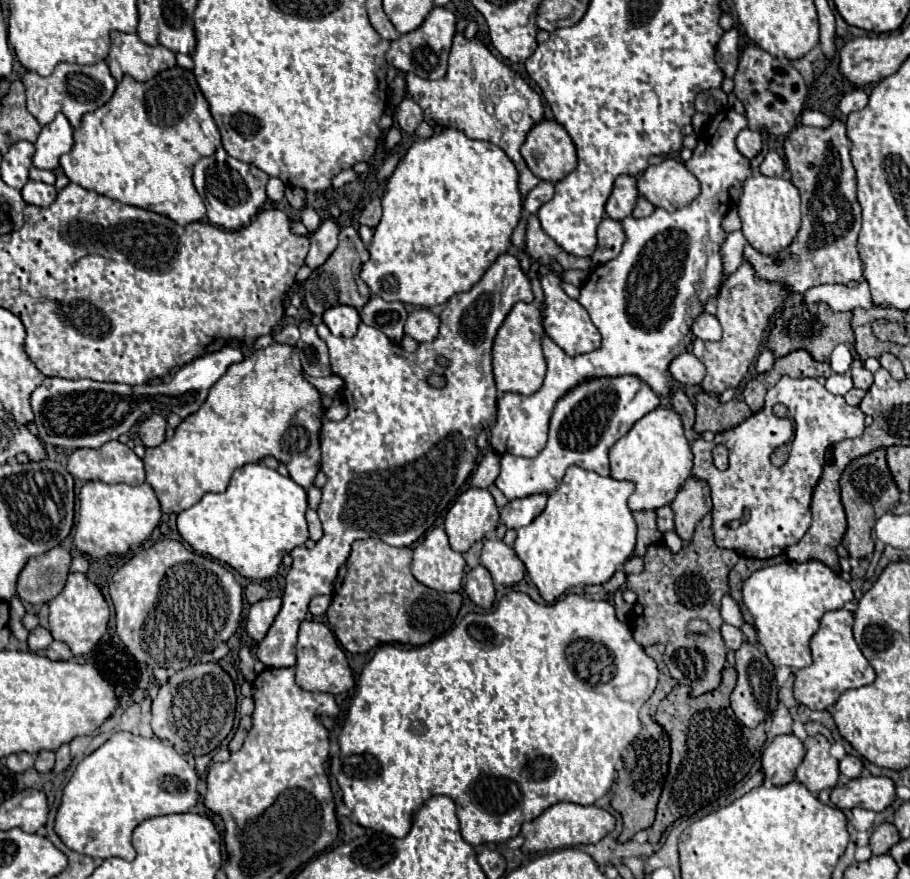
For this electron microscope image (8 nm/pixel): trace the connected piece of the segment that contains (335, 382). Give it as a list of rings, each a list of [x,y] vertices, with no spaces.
[[[303,371],[303,376],[325,396],[335,399],[340,398],[343,394],[344,382],[335,374],[323,378],[313,378]]]

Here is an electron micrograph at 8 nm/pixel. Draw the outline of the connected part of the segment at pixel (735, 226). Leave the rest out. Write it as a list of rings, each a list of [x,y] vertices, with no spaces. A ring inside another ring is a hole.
[[[733,208],[733,210],[729,210],[729,212],[727,212],[727,216],[723,218],[723,228],[725,228],[725,232],[741,230],[741,220],[739,220],[739,216],[737,216],[737,210],[735,210],[735,208]]]

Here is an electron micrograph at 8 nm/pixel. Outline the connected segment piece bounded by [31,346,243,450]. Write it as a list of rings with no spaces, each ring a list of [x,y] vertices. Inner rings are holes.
[[[221,348],[213,354],[195,358],[193,362],[179,368],[179,372],[161,384],[111,384],[93,380],[65,380],[65,378],[45,378],[45,382],[31,394],[31,406],[35,414],[35,426],[39,438],[47,446],[63,448],[101,448],[109,440],[117,440],[121,434],[145,416],[149,410],[175,412],[181,418],[197,412],[207,398],[209,388],[227,372],[231,364],[243,360],[243,352],[237,348]]]

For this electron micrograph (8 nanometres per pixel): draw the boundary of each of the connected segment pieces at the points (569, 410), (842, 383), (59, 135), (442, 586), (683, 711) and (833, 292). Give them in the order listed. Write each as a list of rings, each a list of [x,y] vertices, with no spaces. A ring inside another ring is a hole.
[[[619,376],[611,380],[587,380],[567,396],[563,396],[551,416],[549,440],[543,452],[535,458],[519,458],[513,454],[501,456],[501,472],[495,486],[509,498],[525,498],[533,494],[551,494],[561,484],[567,466],[581,466],[585,470],[609,476],[609,448],[623,438],[631,426],[647,412],[659,406],[659,396],[647,388],[637,376]]]
[[[831,374],[825,382],[825,388],[833,394],[847,394],[851,388],[853,388],[853,382],[851,382],[851,374]]]
[[[57,114],[55,120],[43,126],[37,142],[33,166],[41,170],[57,170],[59,158],[73,148],[73,128],[63,114]]]
[[[443,526],[433,528],[433,530],[415,546],[413,552],[415,552],[415,554],[413,554],[413,566],[411,566],[411,570],[413,570],[413,576],[415,576],[421,584],[425,584],[425,586],[429,586],[429,588],[433,588],[433,590],[437,590],[437,592],[457,592],[457,590],[461,588],[459,578],[463,580],[465,558],[449,546],[447,532],[445,532]]]
[[[727,664],[717,690],[691,696],[689,686],[675,686],[671,694],[659,702],[655,720],[659,720],[671,736],[671,768],[657,804],[657,818],[653,826],[647,828],[651,844],[657,844],[665,828],[675,820],[693,816],[699,810],[709,810],[725,800],[759,758],[759,750],[765,744],[765,722],[751,730],[733,714],[729,696],[735,684],[737,672]]]
[[[863,277],[854,288],[841,284],[826,284],[813,287],[804,293],[803,301],[805,304],[823,301],[834,312],[852,311],[855,308],[869,309],[876,307],[871,300],[869,286]]]

